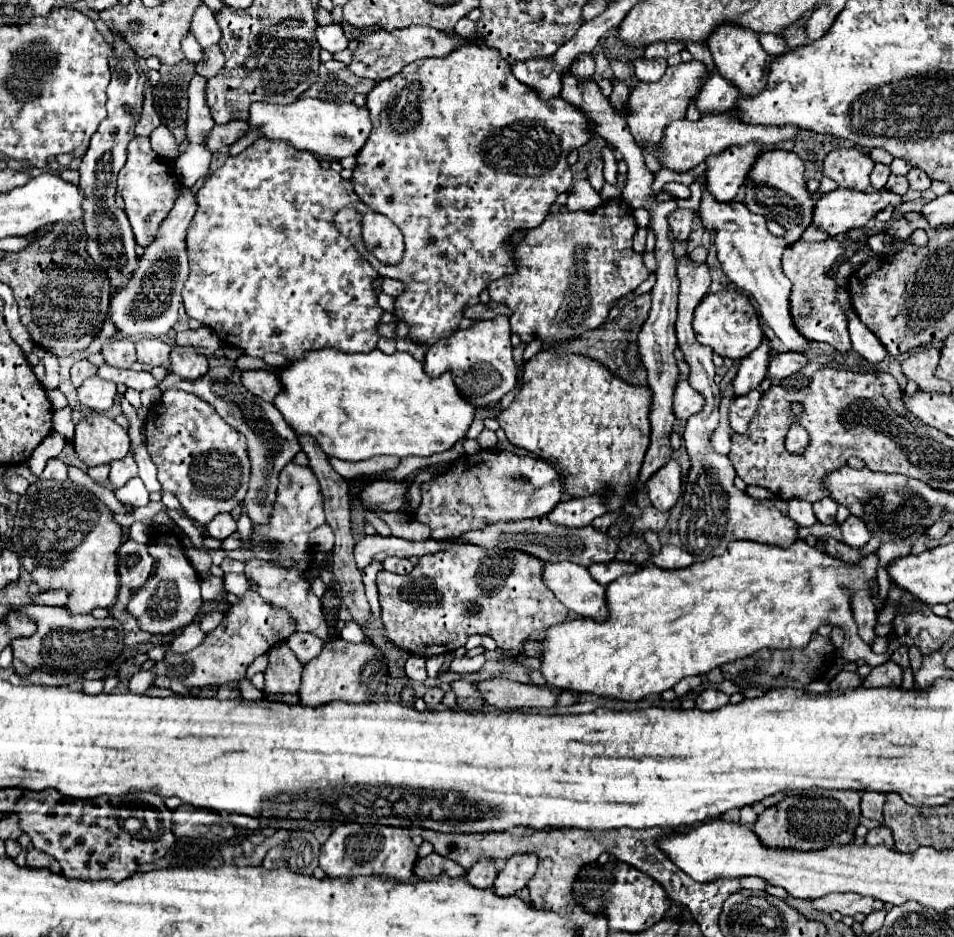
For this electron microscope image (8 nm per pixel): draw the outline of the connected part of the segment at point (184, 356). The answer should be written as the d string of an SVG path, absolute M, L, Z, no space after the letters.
M175 348L171 352L171 372L181 374L183 380L197 380L207 374L207 356L201 352L195 352L191 348Z

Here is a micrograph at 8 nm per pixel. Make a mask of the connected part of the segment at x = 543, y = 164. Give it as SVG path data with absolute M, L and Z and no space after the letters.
M463 44L461 48L457 48L457 52L451 52L445 58L425 58L425 60L417 60L413 64L409 64L407 68L403 68L397 76L391 76L389 80L381 80L369 94L367 94L367 110L369 110L369 118L373 124L371 136L365 142L365 146L357 152L357 166L353 168L353 178L351 184L355 188L355 194L375 212L379 214L387 214L403 232L405 236L405 254L403 260L395 266L387 266L381 264L371 252L367 252L363 240L361 240L361 228L359 228L359 216L355 210L351 208L343 208L341 212L337 212L335 216L335 226L337 230L347 236L353 246L359 250L359 254L363 258L369 260L369 264L379 272L379 276L389 276L395 278L399 282L403 282L405 290L395 298L395 308L393 308L393 316L399 322L405 322L409 326L409 340L421 344L421 346L431 346L435 344L435 340L447 338L453 332L459 330L459 322L463 318L463 310L467 306L475 306L479 304L479 294L497 278L513 274L515 272L515 256L513 256L513 246L509 244L511 236L515 230L519 228L533 228L537 224L541 224L547 214L549 214L549 206L555 202L557 194L561 192L569 192L571 184L573 184L573 176L571 176L571 168L567 164L567 156L573 148L583 146L593 132L589 132L587 120L585 116L581 116L581 112L577 112L577 108L573 108L571 104L565 104L565 100L557 98L557 100L549 100L545 104L541 104L541 100L537 100L537 96L533 96L531 88L525 88L525 84L521 84L509 64L505 64L505 60L501 60L497 56L497 52L493 52L493 48L485 48L485 46L477 46L477 44Z

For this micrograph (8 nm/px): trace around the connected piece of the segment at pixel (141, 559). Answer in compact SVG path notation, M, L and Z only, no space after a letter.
M127 540L117 552L117 572L123 586L137 590L141 588L153 570L153 558L147 552L145 544Z

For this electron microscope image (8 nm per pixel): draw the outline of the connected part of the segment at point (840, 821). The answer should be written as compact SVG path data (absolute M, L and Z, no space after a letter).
M841 790L825 794L825 796L807 796L807 794L791 794L785 796L779 804L765 808L757 822L753 824L755 836L761 840L765 848L789 848L797 852L823 850L829 846L843 846L855 838L855 828L859 826L859 800L861 794L853 790Z

